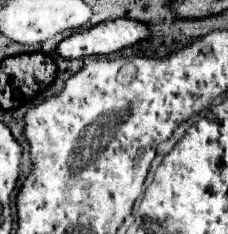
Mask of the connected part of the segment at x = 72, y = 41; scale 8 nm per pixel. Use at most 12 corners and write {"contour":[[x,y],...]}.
{"contour":[[130,18],[100,22],[68,36],[54,54],[64,60],[110,54],[146,36]]}

